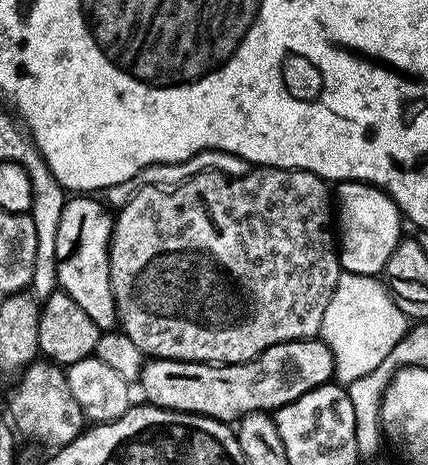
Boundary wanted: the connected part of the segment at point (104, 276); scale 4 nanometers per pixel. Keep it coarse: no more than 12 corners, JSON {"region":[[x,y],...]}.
{"region":[[65,199],[58,285],[101,330],[118,324],[108,261],[114,216]]}

